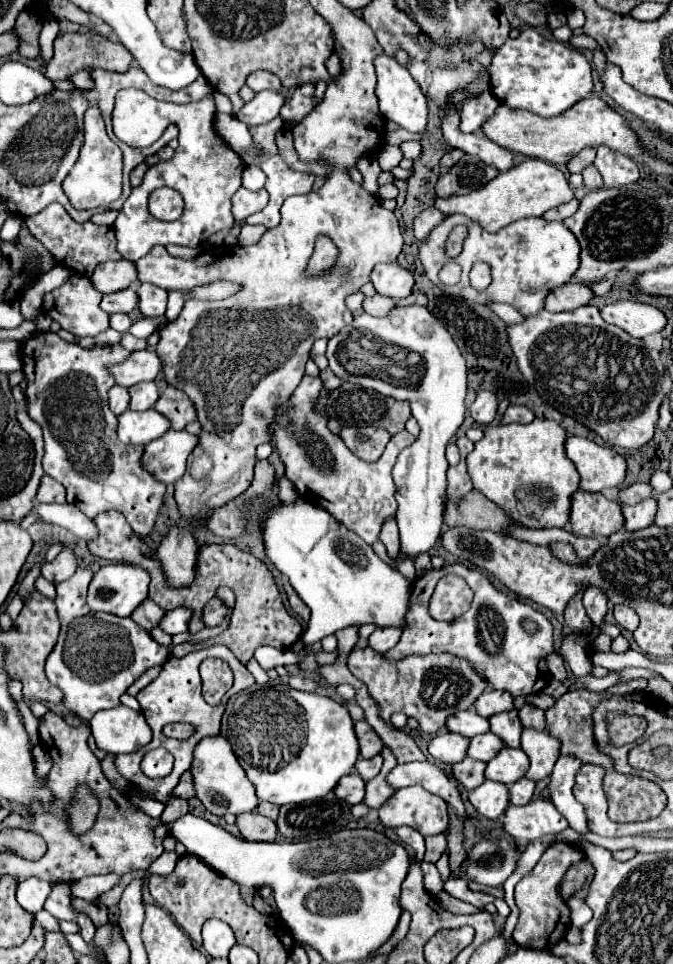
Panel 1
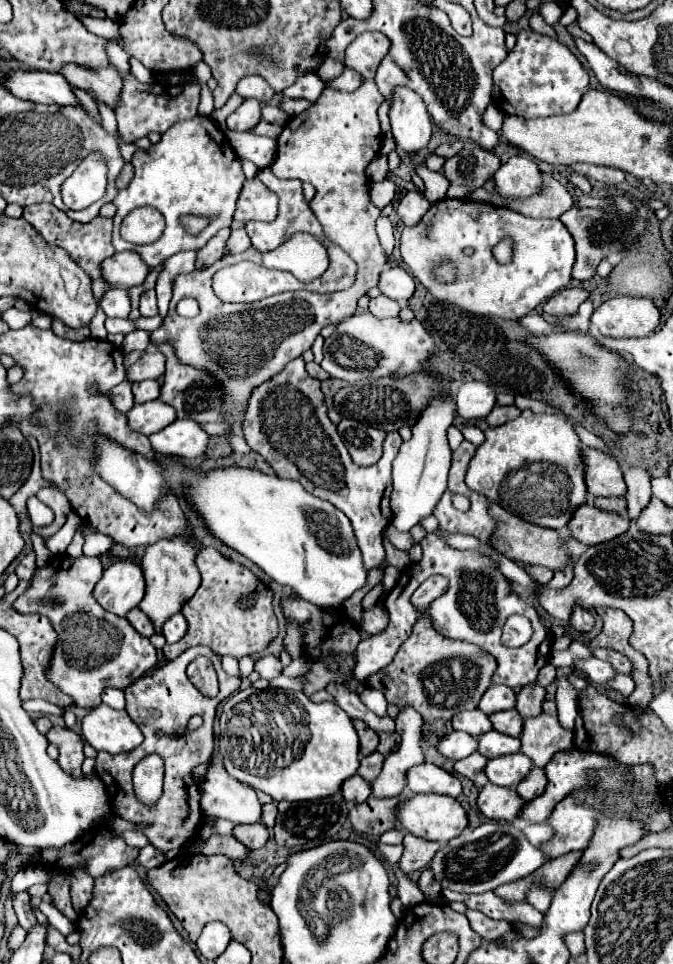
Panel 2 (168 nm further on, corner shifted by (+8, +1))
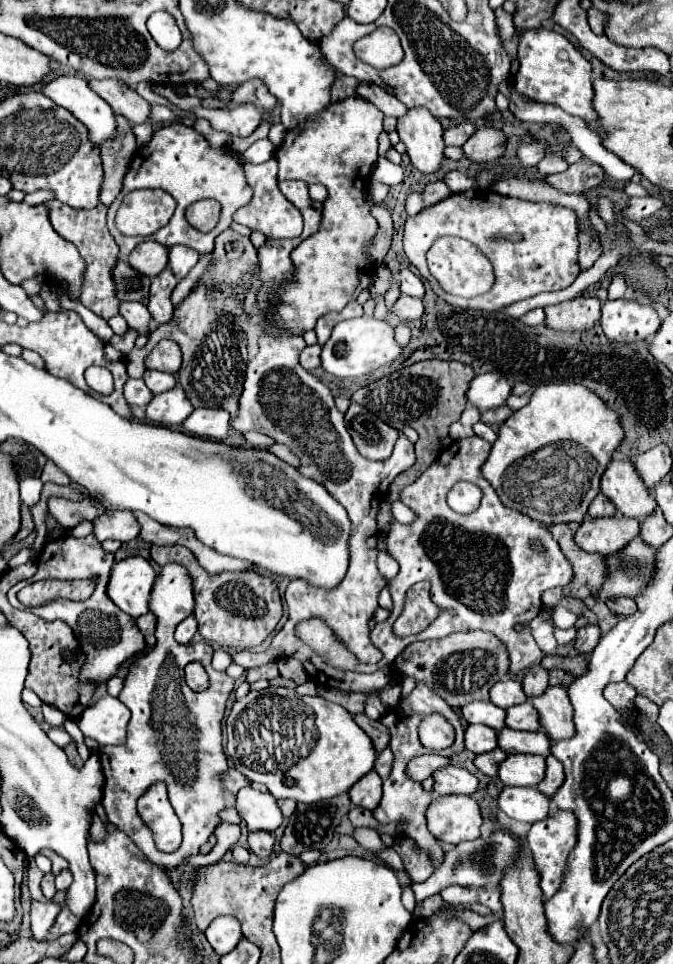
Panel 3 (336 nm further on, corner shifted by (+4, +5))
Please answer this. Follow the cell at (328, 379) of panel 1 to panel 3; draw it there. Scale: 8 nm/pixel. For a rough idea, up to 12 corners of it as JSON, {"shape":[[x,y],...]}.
{"shape":[[319,344],[305,346],[299,354],[299,364],[305,370],[319,366]]}

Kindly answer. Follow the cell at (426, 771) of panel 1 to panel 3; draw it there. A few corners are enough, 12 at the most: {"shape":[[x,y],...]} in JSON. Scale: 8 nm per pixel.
{"shape":[[465,768],[435,772],[439,796],[471,796],[479,780]]}

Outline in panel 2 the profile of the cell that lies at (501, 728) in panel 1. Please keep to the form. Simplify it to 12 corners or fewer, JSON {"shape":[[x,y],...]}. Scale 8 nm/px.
{"shape":[[511,710],[489,716],[493,730],[519,736],[523,718]]}

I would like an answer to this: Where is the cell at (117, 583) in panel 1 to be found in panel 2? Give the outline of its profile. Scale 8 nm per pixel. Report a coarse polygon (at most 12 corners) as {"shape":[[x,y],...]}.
{"shape":[[133,562],[111,564],[93,598],[125,616],[145,594]]}

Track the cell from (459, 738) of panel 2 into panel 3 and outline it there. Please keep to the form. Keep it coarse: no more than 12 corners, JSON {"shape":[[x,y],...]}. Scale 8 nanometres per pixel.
{"shape":[[469,724],[465,746],[475,754],[497,748],[497,730]]}

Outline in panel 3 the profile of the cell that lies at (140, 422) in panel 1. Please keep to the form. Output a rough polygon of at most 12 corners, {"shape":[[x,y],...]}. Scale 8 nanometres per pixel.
{"shape":[[181,386],[153,396],[155,424],[179,426],[193,412]]}

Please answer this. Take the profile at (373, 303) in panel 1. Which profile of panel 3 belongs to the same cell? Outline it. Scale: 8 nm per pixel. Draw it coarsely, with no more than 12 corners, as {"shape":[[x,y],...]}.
{"shape":[[401,296],[393,312],[401,322],[419,320],[423,302],[419,298]]}

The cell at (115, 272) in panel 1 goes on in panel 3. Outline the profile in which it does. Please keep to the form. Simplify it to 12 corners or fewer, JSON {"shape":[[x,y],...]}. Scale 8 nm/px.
{"shape":[[155,240],[141,242],[127,260],[145,276],[167,268],[169,250]]}

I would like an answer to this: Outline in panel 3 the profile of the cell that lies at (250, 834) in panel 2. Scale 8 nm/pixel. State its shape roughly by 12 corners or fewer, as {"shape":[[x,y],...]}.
{"shape":[[251,832],[249,846],[259,858],[273,854],[269,832]]}

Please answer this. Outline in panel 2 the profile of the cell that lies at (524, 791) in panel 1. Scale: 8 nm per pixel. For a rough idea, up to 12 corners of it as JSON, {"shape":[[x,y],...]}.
{"shape":[[539,768],[515,786],[525,802],[543,792],[547,784],[545,772]]}

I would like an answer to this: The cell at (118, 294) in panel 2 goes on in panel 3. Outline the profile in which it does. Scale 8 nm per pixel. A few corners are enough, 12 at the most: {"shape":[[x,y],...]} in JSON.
{"shape":[[123,304],[121,314],[139,336],[151,334],[153,320],[145,304]]}

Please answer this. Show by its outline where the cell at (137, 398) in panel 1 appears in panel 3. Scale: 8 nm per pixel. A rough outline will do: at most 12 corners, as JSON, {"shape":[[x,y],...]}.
{"shape":[[145,370],[147,388],[153,394],[175,388],[177,378],[159,370]]}

